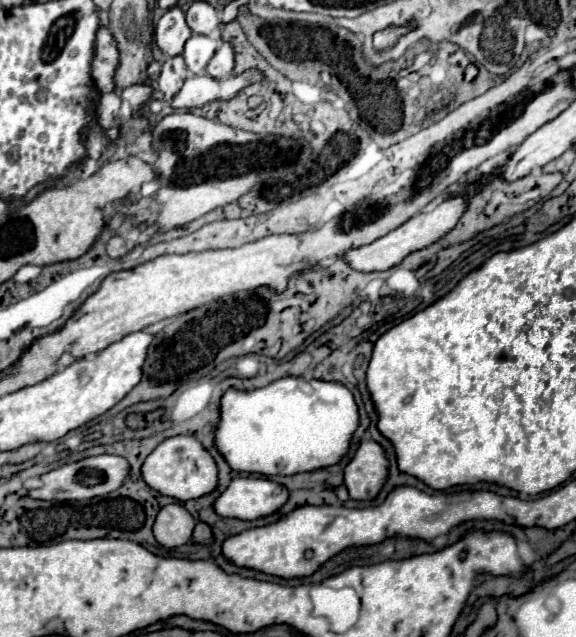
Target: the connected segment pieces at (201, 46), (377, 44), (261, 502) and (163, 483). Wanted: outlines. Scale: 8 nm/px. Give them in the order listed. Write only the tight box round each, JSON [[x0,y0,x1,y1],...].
[[184,34,218,74],[372,20,418,52],[214,476,288,520],[142,436,218,502]]

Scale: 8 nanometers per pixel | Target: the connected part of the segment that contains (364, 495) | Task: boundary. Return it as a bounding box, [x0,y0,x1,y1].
[344,440,388,500]

